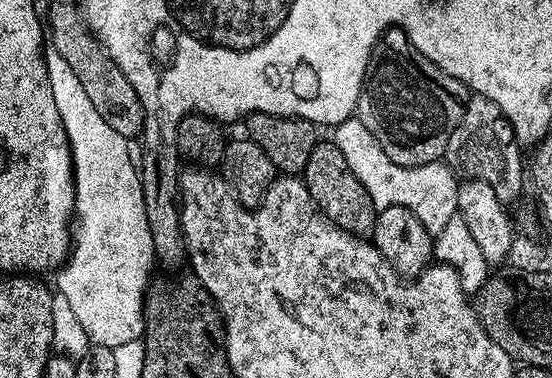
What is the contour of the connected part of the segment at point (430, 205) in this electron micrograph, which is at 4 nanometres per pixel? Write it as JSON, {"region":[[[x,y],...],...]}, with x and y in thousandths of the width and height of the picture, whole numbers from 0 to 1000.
{"region":[[[647,307],[629,312],[601,344],[600,370],[614,399],[621,399],[621,421],[636,452],[643,452],[643,474],[665,495],[665,516],[672,516],[676,545],[687,553],[701,548],[737,548],[774,601],[774,611],[790,622],[810,601],[817,577],[830,571],[828,495],[832,468],[804,423],[766,431],[759,442],[730,442],[708,421],[701,421],[701,399],[687,389],[687,368],[658,336]]]}

